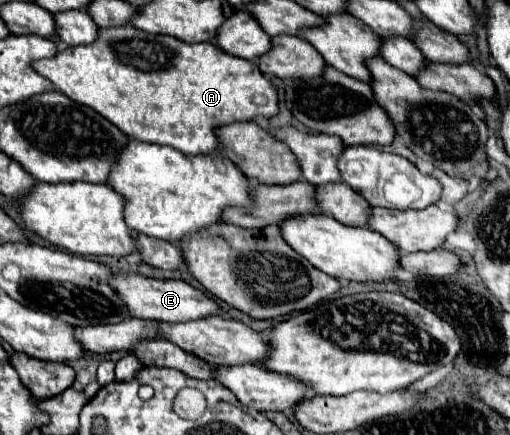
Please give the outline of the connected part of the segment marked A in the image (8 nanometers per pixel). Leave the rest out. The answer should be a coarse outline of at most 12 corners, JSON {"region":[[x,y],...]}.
{"region":[[130,24],[32,62],[126,136],[186,154],[270,118],[256,62]]}

